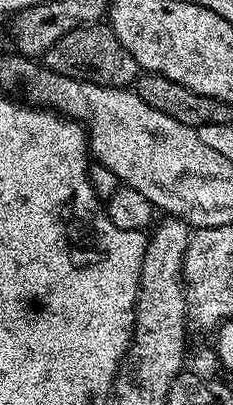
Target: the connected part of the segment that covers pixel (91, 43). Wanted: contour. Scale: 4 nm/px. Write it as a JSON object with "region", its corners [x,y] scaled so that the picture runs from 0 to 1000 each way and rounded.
{"region":[[[455,59],[348,64],[326,69],[326,79],[292,79],[292,89],[240,99],[240,109],[223,109],[223,119],[206,119],[189,136],[189,163],[193,170],[258,188],[292,188],[309,198],[528,217],[554,215],[601,180],[601,165],[584,158],[567,128],[549,128],[549,119],[532,119],[532,109],[498,99],[498,89]]]}

